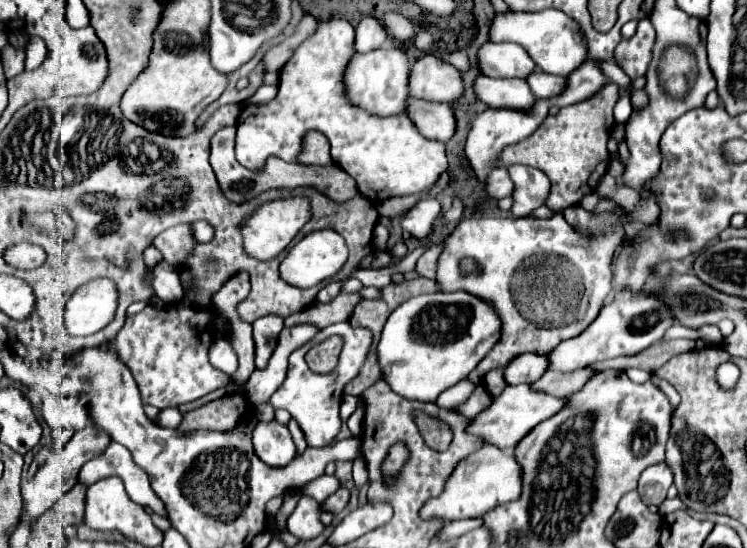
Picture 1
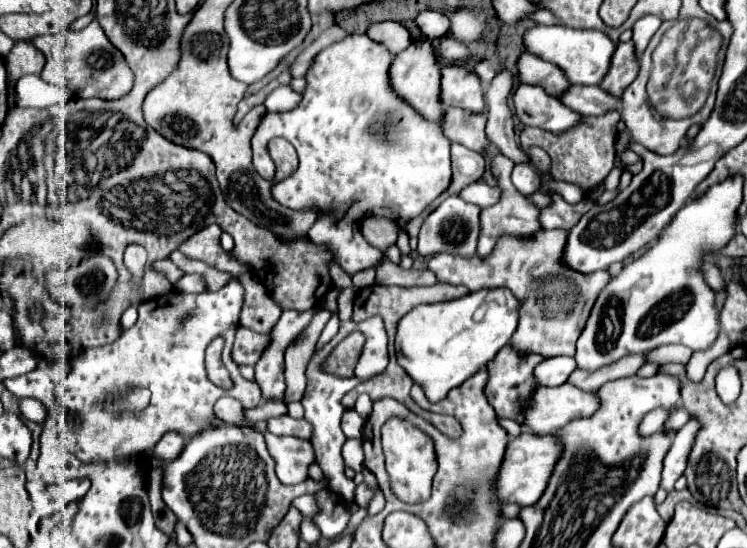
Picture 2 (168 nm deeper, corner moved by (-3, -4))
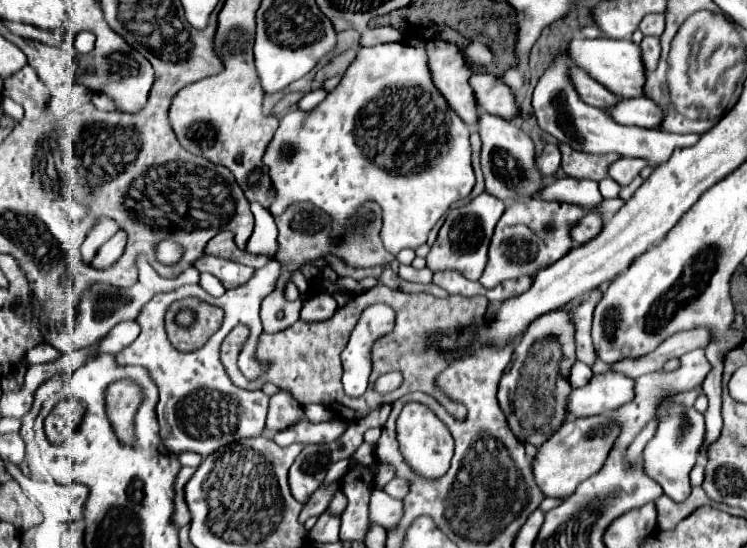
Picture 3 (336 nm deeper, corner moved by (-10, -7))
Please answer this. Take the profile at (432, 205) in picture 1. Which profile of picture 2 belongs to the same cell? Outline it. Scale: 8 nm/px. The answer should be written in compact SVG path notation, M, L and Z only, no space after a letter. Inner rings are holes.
M450 196L446 198L434 212L430 212L422 228L418 232L418 250L422 256L434 254L434 252L452 252L460 256L472 256L476 252L476 242L478 242L478 214L476 206L468 206L468 202Z

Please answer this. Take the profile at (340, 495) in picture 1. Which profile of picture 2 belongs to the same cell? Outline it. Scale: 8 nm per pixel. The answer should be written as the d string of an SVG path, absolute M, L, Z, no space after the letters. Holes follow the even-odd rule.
M360 484L360 486L356 486L356 490L354 490L354 504L356 506L368 506L368 502L370 502L370 498L372 498L372 490L366 486L366 484Z

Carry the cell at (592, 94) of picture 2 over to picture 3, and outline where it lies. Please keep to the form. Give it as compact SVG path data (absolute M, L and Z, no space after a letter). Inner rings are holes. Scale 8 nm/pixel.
M647 97L623 99L619 101L619 109L609 109L609 113L623 125L637 125L647 129L659 129L663 121L663 107Z

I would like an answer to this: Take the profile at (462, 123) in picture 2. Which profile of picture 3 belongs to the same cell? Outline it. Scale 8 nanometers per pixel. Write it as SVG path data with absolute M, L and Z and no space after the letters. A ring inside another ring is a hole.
M481 111L479 135L483 141L481 169L485 175L485 191L505 203L533 199L543 187L543 175L535 165L535 143L533 139L513 121Z

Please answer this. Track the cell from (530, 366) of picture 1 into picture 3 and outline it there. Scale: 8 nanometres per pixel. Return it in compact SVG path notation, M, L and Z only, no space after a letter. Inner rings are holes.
M577 361L577 363L573 365L573 369L571 369L571 377L569 377L569 381L571 381L571 387L577 389L577 387L587 385L591 377L593 377L591 367L585 365L585 363L581 363L581 361Z

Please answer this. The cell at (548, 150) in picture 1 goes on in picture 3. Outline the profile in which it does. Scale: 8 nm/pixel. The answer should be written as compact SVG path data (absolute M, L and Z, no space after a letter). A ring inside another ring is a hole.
M559 143L559 147L561 147L561 155L563 155L563 171L575 179L601 181L603 177L607 177L607 167L615 159L619 159L619 157L611 157L611 153L609 155L579 153L563 143Z

